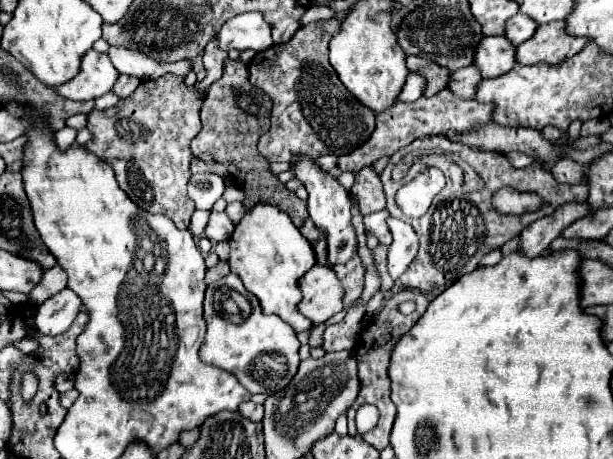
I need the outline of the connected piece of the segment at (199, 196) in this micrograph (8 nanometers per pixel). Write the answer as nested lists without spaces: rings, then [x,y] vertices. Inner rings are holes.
[[[193,174],[189,180],[189,198],[195,202],[195,210],[211,210],[223,190],[223,178],[217,174]]]

